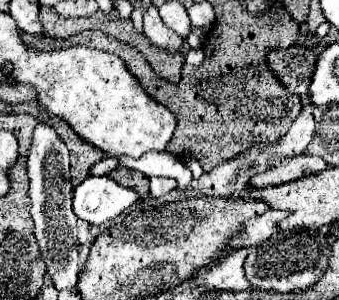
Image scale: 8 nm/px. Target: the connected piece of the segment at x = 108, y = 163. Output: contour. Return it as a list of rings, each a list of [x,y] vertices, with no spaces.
[[[103,158],[101,162],[97,162],[95,166],[91,166],[91,170],[89,170],[89,174],[91,176],[105,176],[105,174],[109,174],[111,170],[115,170],[119,164],[113,160],[113,158]]]

